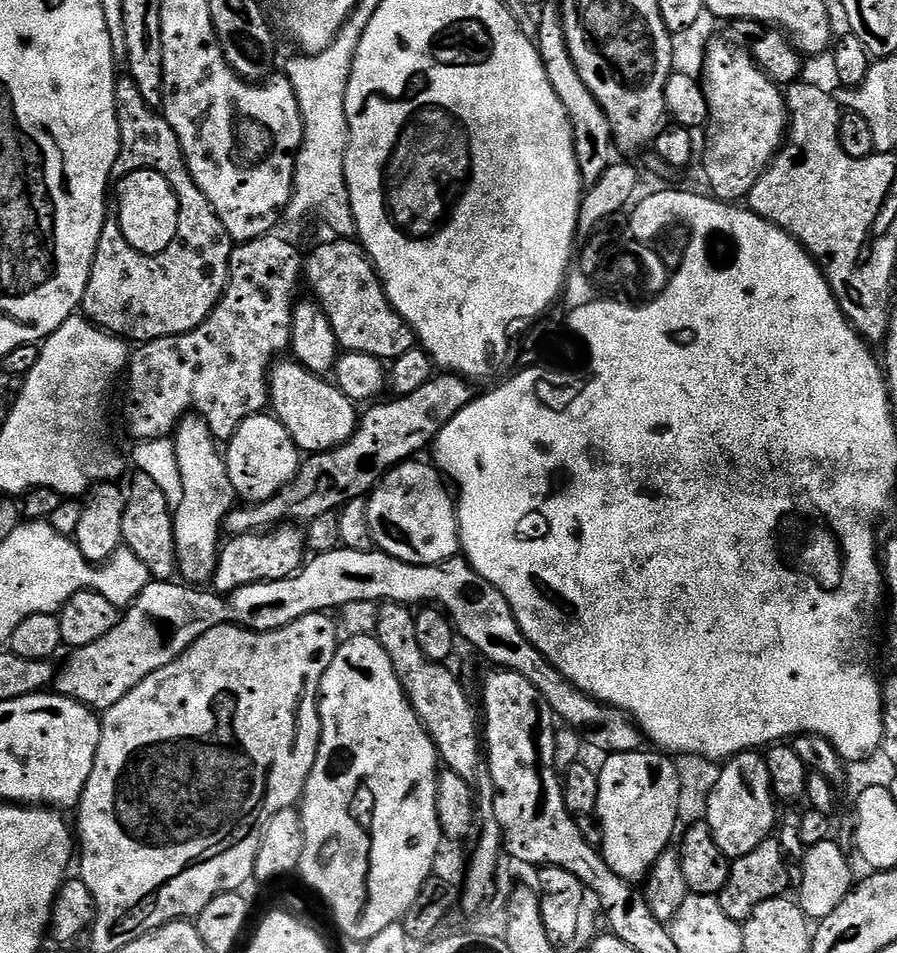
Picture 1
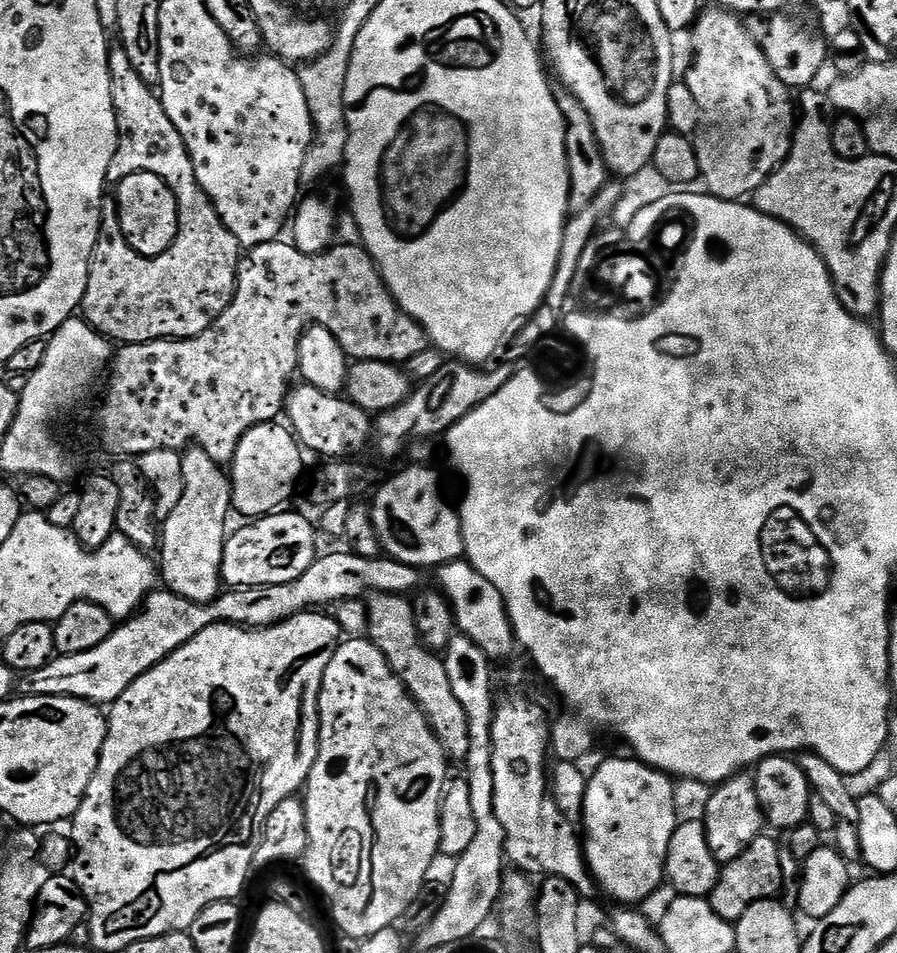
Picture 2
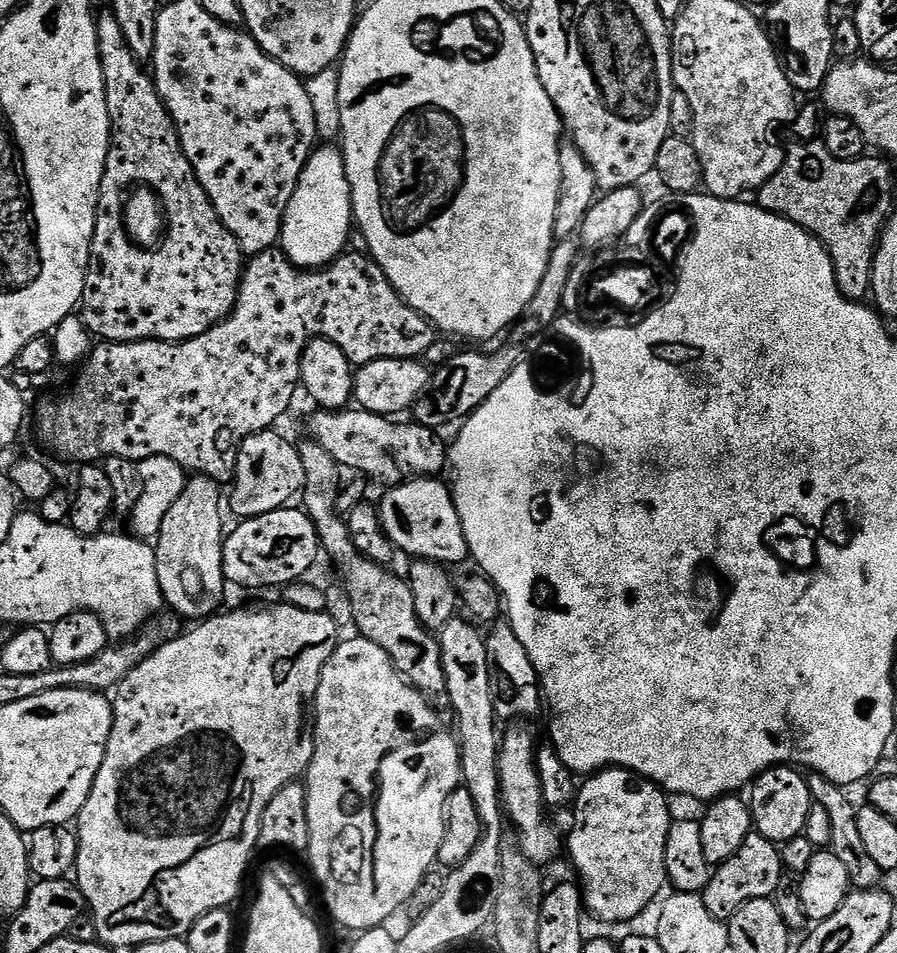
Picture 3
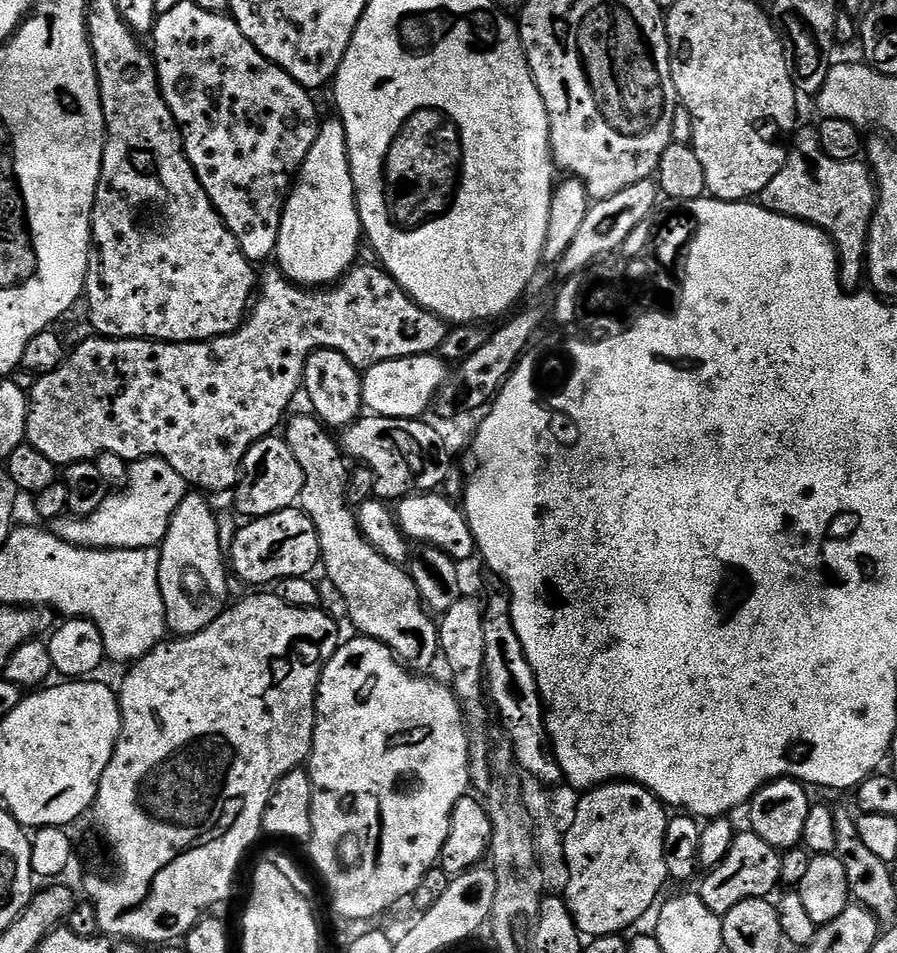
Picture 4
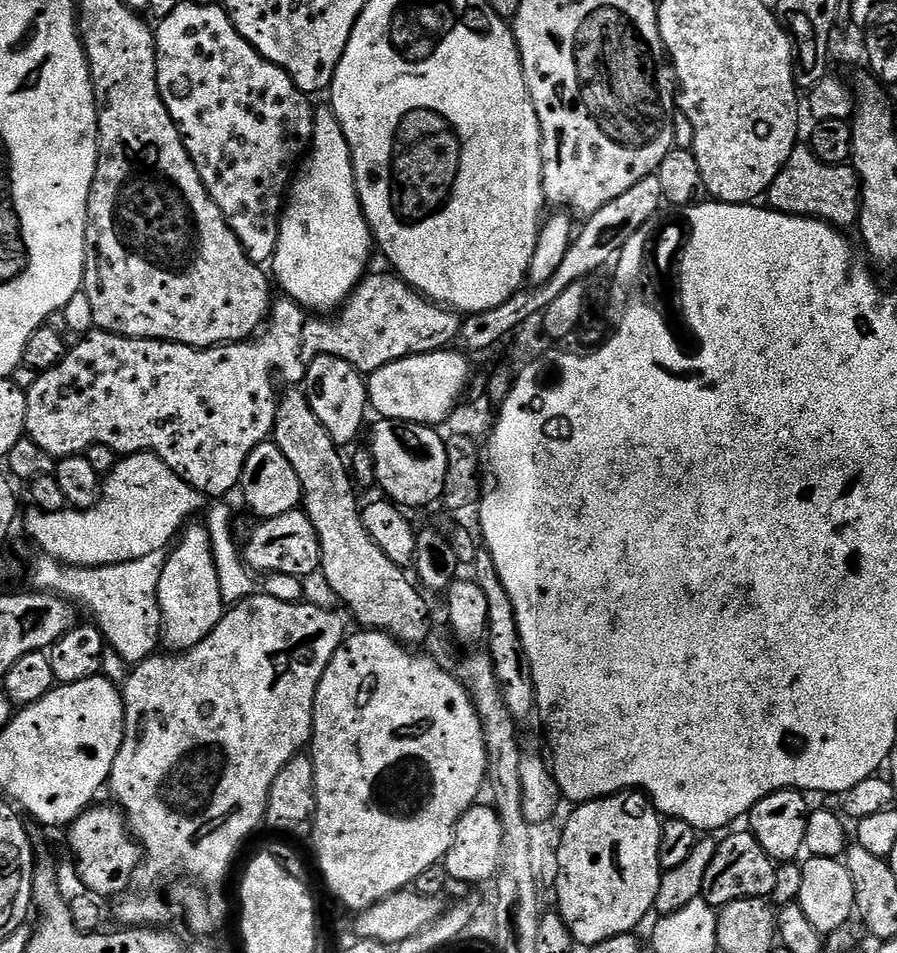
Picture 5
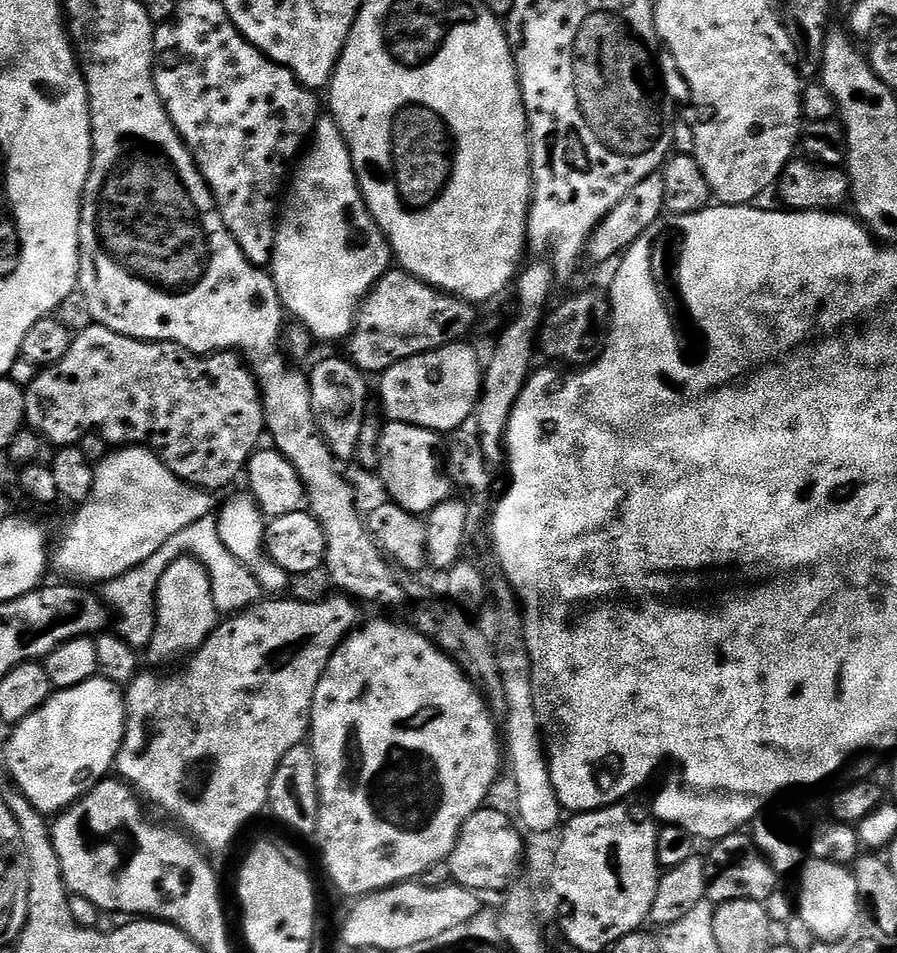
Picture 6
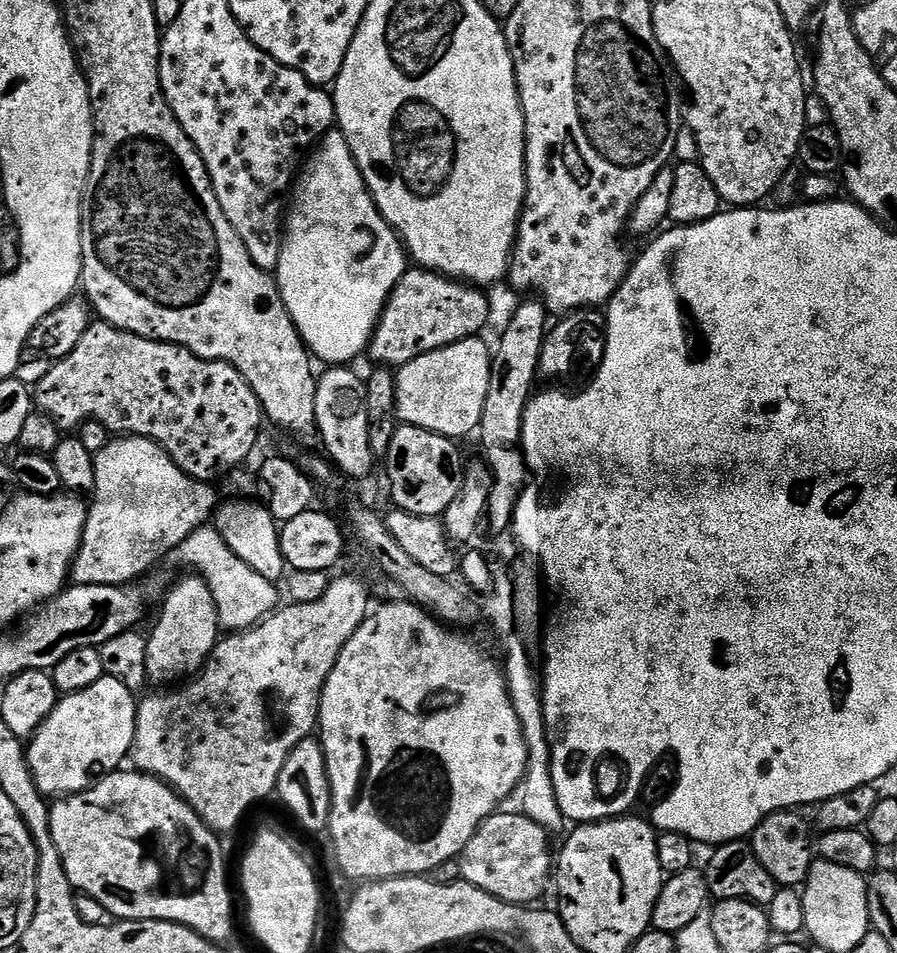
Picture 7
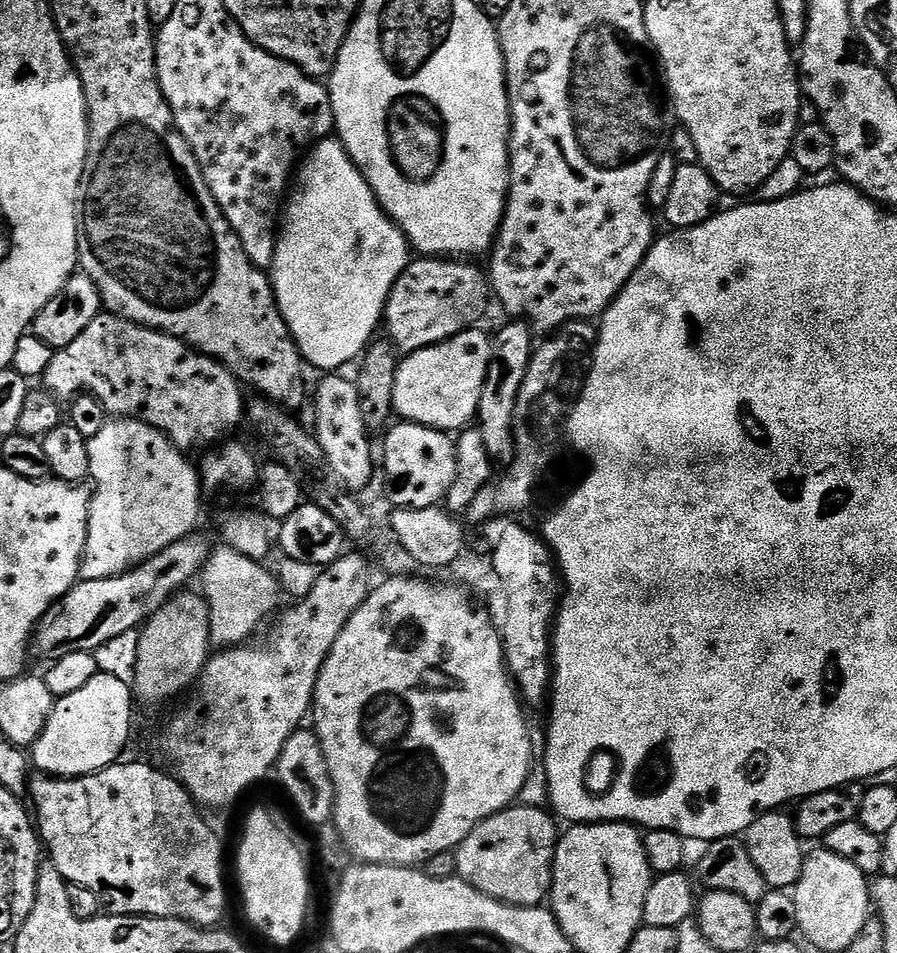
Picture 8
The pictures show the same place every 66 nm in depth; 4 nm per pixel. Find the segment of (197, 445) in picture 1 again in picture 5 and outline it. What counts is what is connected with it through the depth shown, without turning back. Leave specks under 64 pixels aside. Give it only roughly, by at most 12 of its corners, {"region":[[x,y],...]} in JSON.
{"region":[[185,527],[156,595],[163,647],[207,638],[226,611],[208,529]]}

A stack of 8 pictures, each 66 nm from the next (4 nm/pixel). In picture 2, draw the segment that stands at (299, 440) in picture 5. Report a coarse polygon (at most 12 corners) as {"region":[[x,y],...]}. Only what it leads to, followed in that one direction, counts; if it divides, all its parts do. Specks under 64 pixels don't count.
{"region":[[367,601],[367,639],[453,761],[470,743],[443,659],[418,634],[413,601]]}

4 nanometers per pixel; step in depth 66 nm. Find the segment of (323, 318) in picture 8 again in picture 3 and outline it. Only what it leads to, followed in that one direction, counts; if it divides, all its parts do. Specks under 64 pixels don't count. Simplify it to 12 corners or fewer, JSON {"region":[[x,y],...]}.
{"region":[[317,147],[286,206],[278,248],[319,270],[349,247],[344,154]]}

